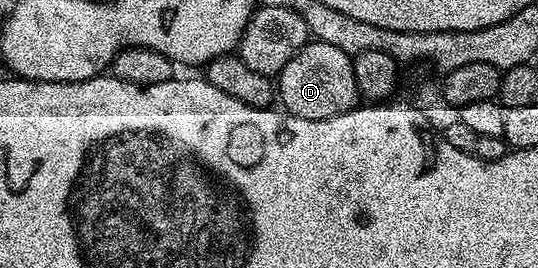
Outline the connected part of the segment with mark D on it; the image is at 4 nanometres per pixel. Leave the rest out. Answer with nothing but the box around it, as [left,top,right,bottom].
[277,39,361,120]

